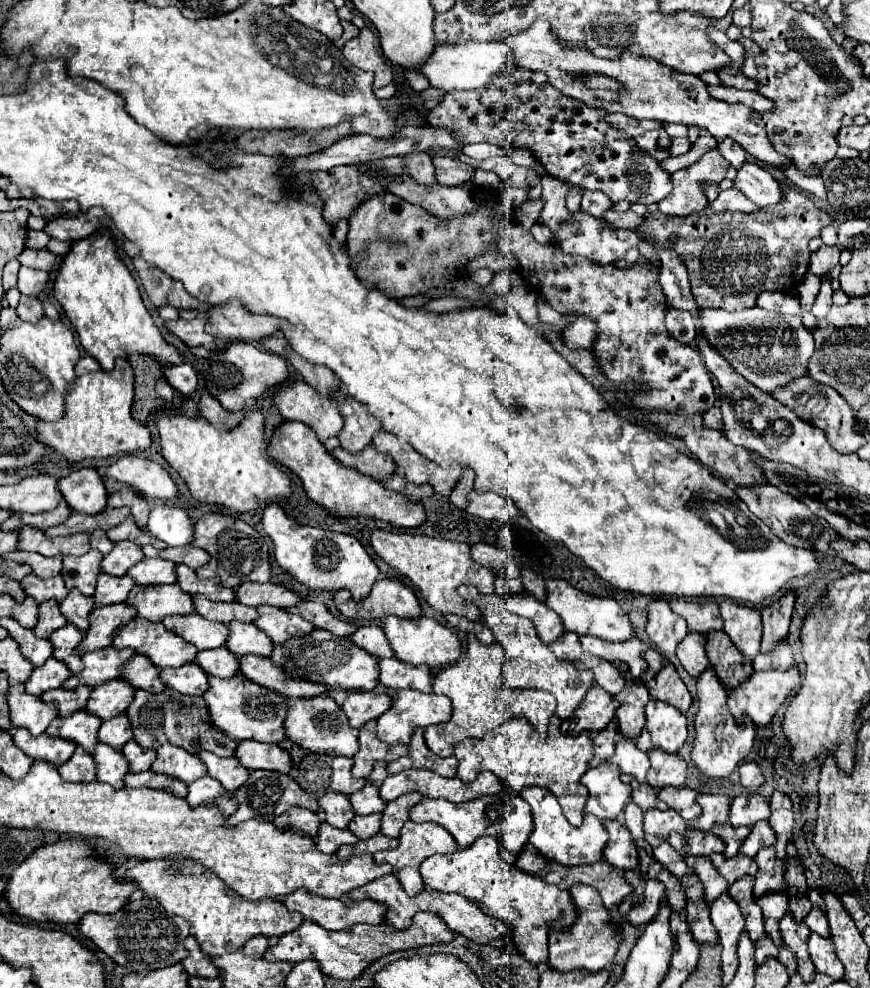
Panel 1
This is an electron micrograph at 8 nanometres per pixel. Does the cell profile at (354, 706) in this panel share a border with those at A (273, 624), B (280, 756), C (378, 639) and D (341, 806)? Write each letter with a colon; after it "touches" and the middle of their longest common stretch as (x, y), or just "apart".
A: apart
B: apart
C: apart
D: apart

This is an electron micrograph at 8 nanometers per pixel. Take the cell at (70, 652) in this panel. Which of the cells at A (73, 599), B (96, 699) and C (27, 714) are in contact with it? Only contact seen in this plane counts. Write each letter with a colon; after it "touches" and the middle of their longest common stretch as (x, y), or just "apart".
A: touches (76, 626)
B: apart
C: apart

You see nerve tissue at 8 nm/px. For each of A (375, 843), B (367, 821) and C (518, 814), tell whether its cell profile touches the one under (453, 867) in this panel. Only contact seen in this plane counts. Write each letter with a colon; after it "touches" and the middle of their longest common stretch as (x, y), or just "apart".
A: apart
B: apart
C: touches (498, 847)

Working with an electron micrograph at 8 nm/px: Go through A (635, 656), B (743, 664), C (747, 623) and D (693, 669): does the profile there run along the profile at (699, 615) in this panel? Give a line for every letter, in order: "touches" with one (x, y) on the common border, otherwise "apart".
A: apart
B: touches (713, 630)
C: touches (721, 614)
D: touches (697, 632)

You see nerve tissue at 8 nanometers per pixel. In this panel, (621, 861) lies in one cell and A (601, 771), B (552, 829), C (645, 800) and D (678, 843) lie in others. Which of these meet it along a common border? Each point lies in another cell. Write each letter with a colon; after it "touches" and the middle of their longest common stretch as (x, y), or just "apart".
A: touches (611, 819)
B: touches (608, 838)
C: apart
D: apart

